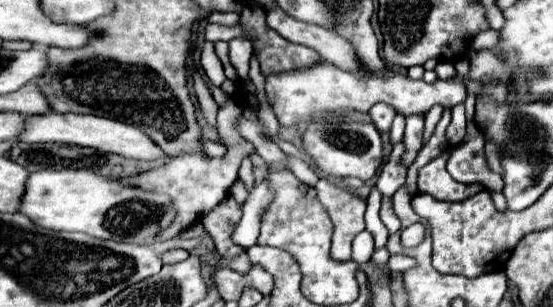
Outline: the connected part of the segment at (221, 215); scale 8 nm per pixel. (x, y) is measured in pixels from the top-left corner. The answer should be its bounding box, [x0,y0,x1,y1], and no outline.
[201,197,243,259]

